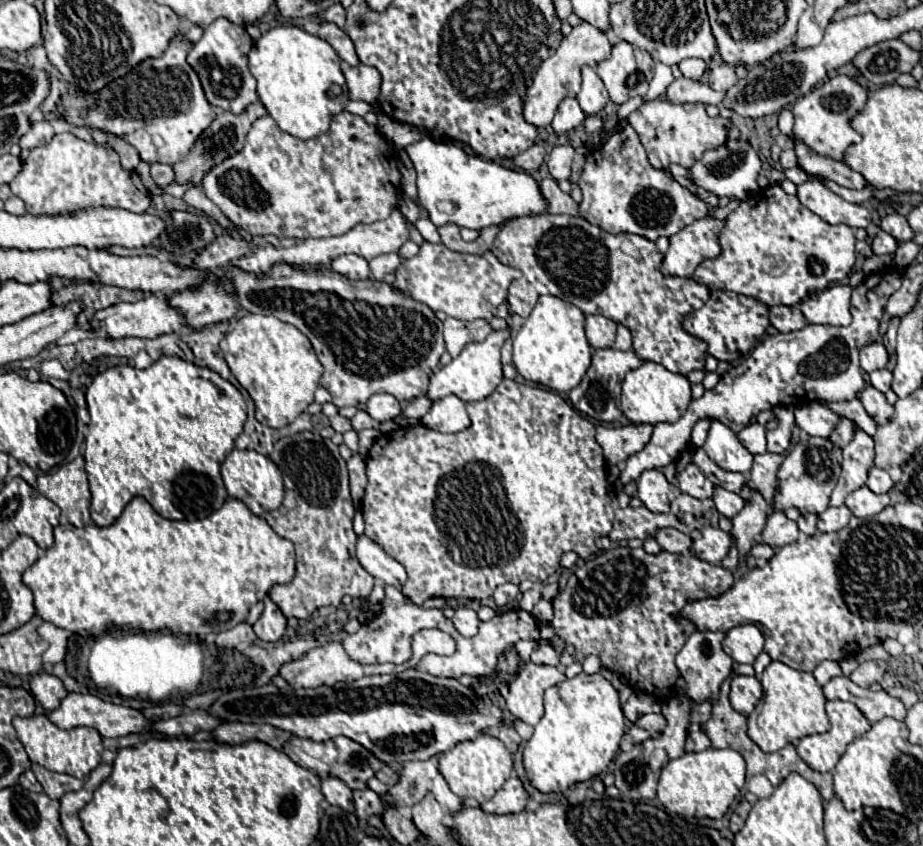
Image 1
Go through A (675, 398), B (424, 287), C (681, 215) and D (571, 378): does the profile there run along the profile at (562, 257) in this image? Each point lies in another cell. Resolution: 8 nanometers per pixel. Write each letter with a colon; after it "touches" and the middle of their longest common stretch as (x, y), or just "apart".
A: touches (665, 367)
B: touches (508, 266)
C: touches (612, 233)
D: touches (559, 299)

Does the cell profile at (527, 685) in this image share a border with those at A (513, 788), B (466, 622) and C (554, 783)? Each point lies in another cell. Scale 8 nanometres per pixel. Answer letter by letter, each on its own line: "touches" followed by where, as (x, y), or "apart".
A: apart
B: apart
C: touches (543, 698)

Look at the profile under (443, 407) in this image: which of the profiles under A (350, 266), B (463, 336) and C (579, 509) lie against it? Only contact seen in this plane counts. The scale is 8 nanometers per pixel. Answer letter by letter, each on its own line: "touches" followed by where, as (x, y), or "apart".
A: apart
B: apart
C: touches (450, 432)

